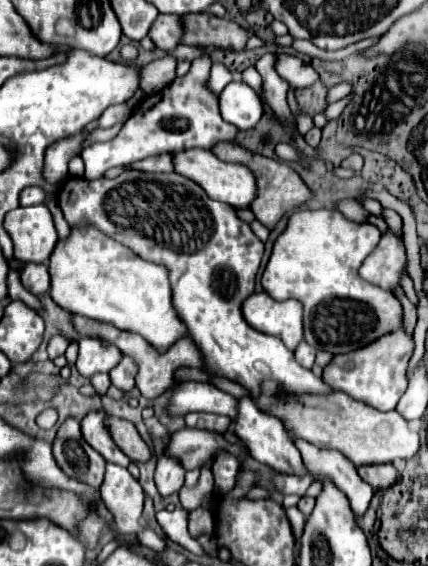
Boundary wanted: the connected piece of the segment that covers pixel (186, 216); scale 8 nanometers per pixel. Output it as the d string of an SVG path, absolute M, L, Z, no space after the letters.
M124 171L116 179L102 177L96 181L70 177L58 189L58 205L62 207L64 217L72 227L80 221L90 221L102 233L110 235L112 239L132 249L144 261L158 263L168 269L174 311L188 327L188 333L192 335L206 363L216 375L226 375L228 379L242 383L254 395L260 393L260 383L266 379L280 381L282 391L292 395L332 391L310 369L300 367L294 361L294 353L288 351L278 337L264 335L244 321L240 303L254 293L254 277L260 267L264 245L252 233L250 225L236 217L234 207L210 199L200 185L178 173L142 173L142 171Z

